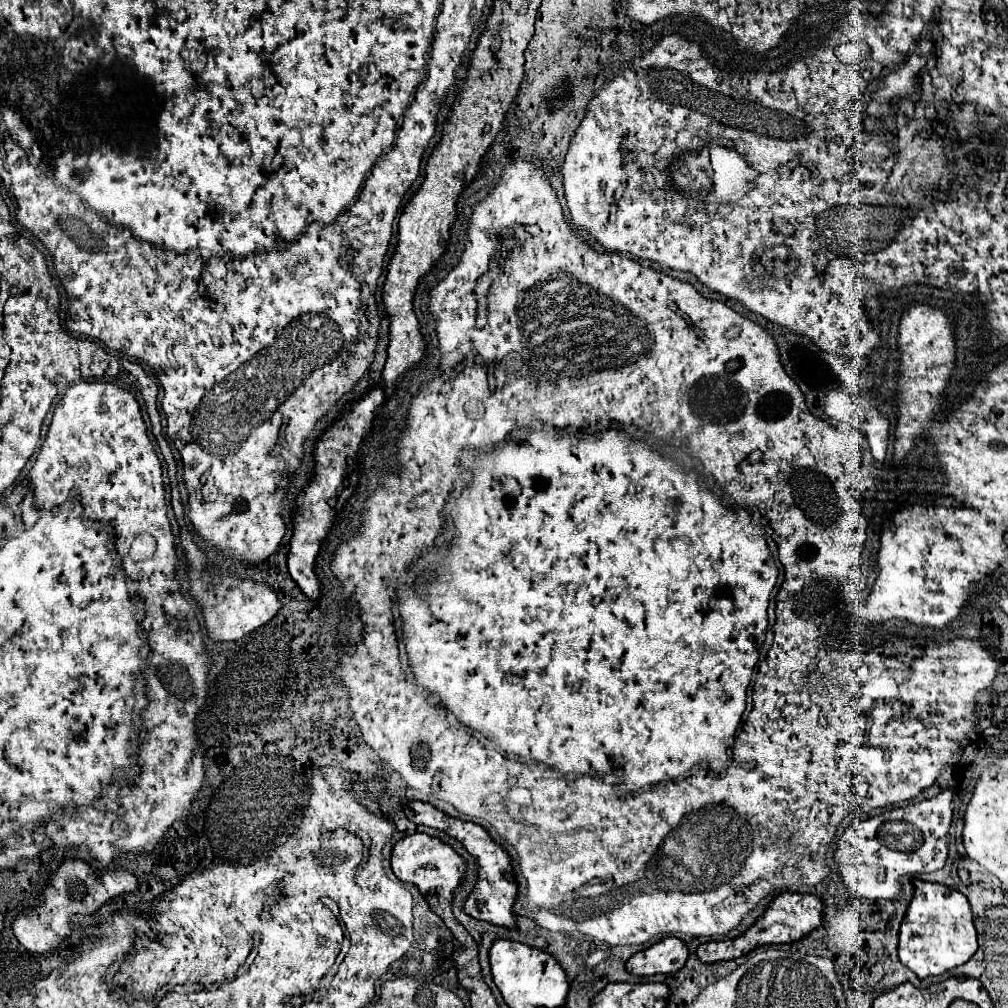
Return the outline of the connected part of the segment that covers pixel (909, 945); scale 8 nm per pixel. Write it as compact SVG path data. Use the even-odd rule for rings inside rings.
M911 879L915 893L905 913L899 933L899 959L919 979L943 975L945 971L967 963L977 951L977 935L967 897L943 883Z

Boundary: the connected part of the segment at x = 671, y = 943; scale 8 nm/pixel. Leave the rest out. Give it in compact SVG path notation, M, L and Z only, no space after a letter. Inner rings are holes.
M665 937L659 943L635 953L627 961L627 971L649 977L655 973L675 973L687 961L687 945L677 937Z

